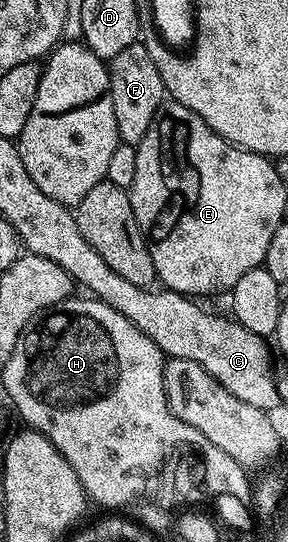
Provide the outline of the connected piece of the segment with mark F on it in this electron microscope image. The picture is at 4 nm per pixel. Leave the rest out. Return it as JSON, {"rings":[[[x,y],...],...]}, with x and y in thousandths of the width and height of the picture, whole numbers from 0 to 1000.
{"rings":[[[486,76],[462,77],[413,103],[399,103],[375,116],[378,175],[385,192],[399,192],[399,229],[406,253],[420,262],[465,266],[497,258],[510,236],[524,236],[524,221],[538,207],[576,186],[573,157],[552,140],[552,125],[524,113],[510,89],[490,85]]]}

